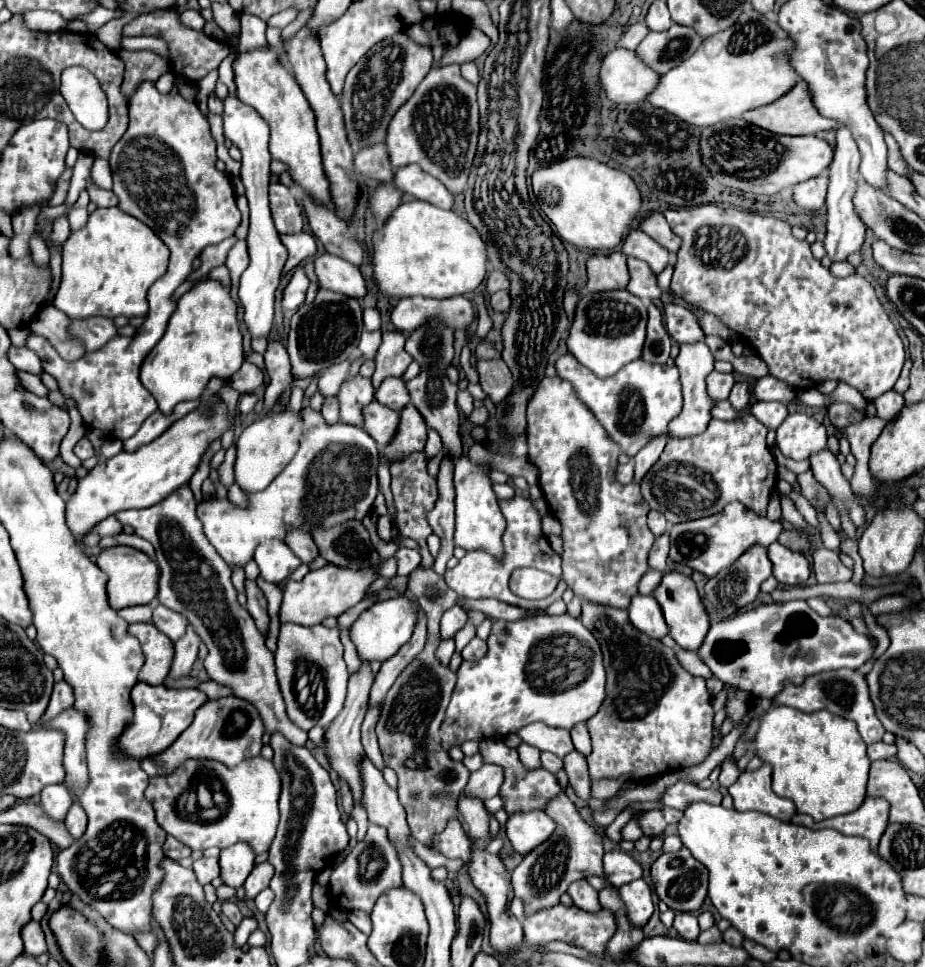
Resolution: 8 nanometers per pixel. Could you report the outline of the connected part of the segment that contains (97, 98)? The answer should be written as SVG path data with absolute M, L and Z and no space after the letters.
M68 67L62 73L59 92L66 99L76 121L88 131L100 131L108 121L106 95L96 77L88 69Z

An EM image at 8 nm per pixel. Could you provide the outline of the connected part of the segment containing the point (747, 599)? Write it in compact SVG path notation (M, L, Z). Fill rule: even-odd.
M762 545L750 547L732 567L722 569L716 577L708 579L708 583L704 587L704 593L706 593L704 607L706 607L708 615L710 615L710 619L714 619L714 621L726 619L730 615L736 615L746 605L750 605L758 597L762 581L766 581L770 575L772 575L772 563L770 563L770 559L766 555L766 549Z

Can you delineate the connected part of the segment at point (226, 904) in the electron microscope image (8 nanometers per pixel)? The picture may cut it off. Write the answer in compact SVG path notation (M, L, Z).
M222 901L222 913L226 913L226 917L234 925L238 925L242 921L242 913L240 913L240 909L238 909L238 905L234 901Z

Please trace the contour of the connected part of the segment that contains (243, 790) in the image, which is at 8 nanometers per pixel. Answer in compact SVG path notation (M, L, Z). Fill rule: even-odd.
M262 757L242 761L238 765L238 771L232 771L232 769L228 769L228 767L224 767L222 763L216 763L216 761L194 761L194 759L190 759L170 775L152 777L150 785L146 789L146 797L154 805L158 825L168 835L172 835L178 841L182 841L184 845L188 845L192 851L204 851L204 849L210 849L210 847L224 849L224 847L230 847L238 841L246 841L250 847L254 847L256 853L262 853L270 847L270 843L276 835L276 827L278 827L280 775L278 775L276 767L272 765L272 761L262 759ZM198 783L206 783L208 789L212 791L212 797L214 797L214 807L212 809L202 809L196 803L196 795L190 797L190 791L196 793Z

